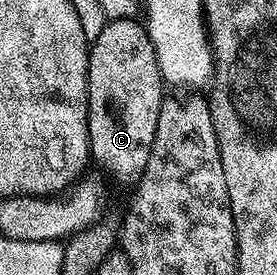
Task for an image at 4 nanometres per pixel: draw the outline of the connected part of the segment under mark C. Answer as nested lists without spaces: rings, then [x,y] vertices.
[[[136,18],[108,20],[103,33],[99,33],[99,37],[91,40],[89,49],[89,154],[92,162],[94,164],[98,163],[115,182],[129,183],[129,185],[136,185],[141,180],[141,174],[147,165],[147,157],[151,157],[151,145],[155,141],[155,129],[159,125],[159,113],[163,102],[163,94],[161,95],[163,80],[161,78],[161,70],[157,64],[157,58],[155,57],[153,42],[149,36],[146,24],[139,22]]]

